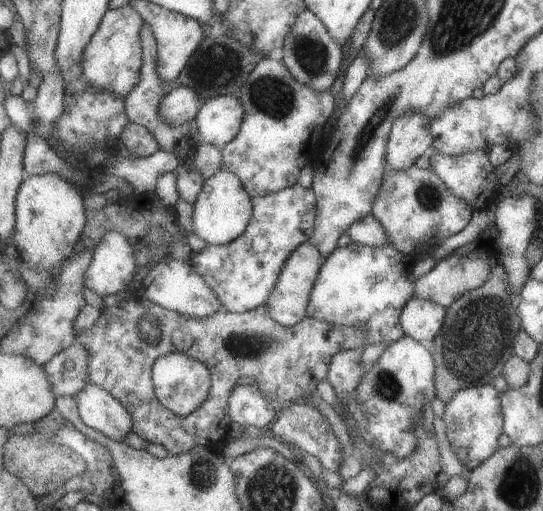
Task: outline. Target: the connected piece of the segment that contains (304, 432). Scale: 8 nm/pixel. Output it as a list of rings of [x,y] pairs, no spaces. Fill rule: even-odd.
[[[304,401],[282,407],[277,421],[272,426],[271,435],[315,456],[326,470],[339,473],[344,454],[331,421],[319,411],[313,404],[307,404]]]

